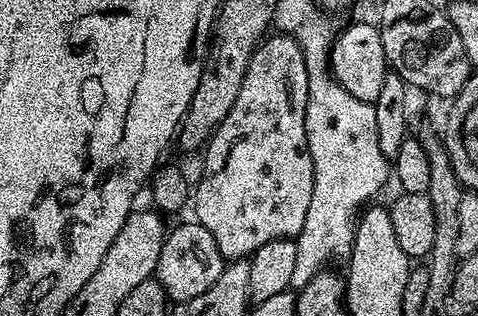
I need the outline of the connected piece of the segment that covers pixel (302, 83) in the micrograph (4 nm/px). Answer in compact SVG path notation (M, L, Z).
M287 34L275 35L269 35L261 40L256 47L256 53L250 58L250 66L246 66L246 78L242 78L242 90L238 90L238 98L234 101L234 106L230 106L230 114L226 114L226 118L216 127L215 134L212 135L212 139L208 141L203 149L204 173L200 176L200 185L197 188L195 185L194 188L195 219L203 228L210 230L210 238L214 238L221 256L228 262L251 257L252 253L258 250L258 246L266 246L266 242L271 240L283 240L299 236L302 230L302 222L306 222L306 210L310 210L310 194L314 186L314 166L306 142L306 102L308 101L306 62L302 50L293 36Z

